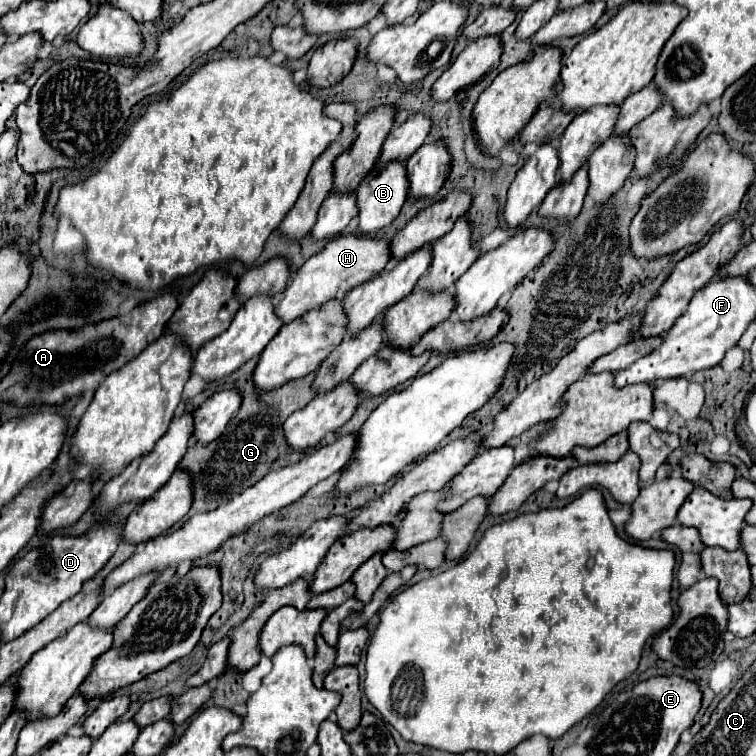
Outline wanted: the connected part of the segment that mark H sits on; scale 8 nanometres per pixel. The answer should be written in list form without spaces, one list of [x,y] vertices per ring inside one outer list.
[[[343,234],[339,238],[333,238],[331,242],[327,242],[327,246],[319,254],[311,256],[295,272],[291,284],[285,288],[279,302],[275,304],[275,314],[283,324],[289,324],[289,322],[301,318],[305,312],[309,312],[313,308],[321,308],[325,302],[335,300],[337,296],[367,282],[371,276],[381,272],[389,260],[391,260],[389,240],[359,236],[359,234],[357,236]]]

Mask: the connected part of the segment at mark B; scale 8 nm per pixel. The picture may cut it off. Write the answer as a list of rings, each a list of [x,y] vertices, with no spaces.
[[[401,162],[387,164],[385,168],[381,168],[377,172],[373,170],[371,174],[367,174],[365,180],[361,180],[359,188],[355,190],[355,200],[357,200],[357,210],[359,210],[357,212],[359,232],[371,234],[371,232],[377,232],[377,230],[389,226],[399,216],[399,210],[407,200],[407,188],[409,188],[409,182],[407,182],[407,174],[405,174],[405,166]]]

